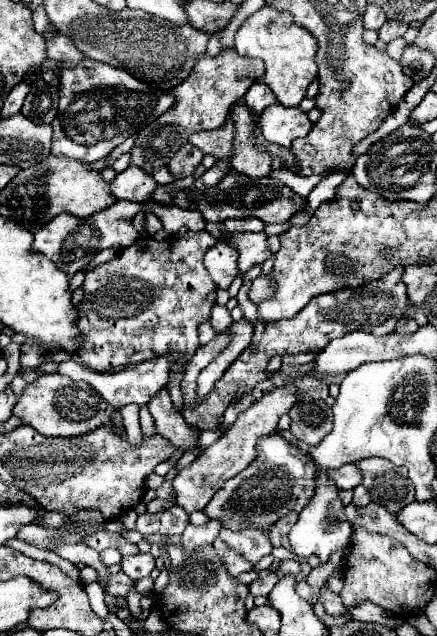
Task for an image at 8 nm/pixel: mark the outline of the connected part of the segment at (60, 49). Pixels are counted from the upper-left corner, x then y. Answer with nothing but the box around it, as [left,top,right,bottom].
[47,33,85,65]

